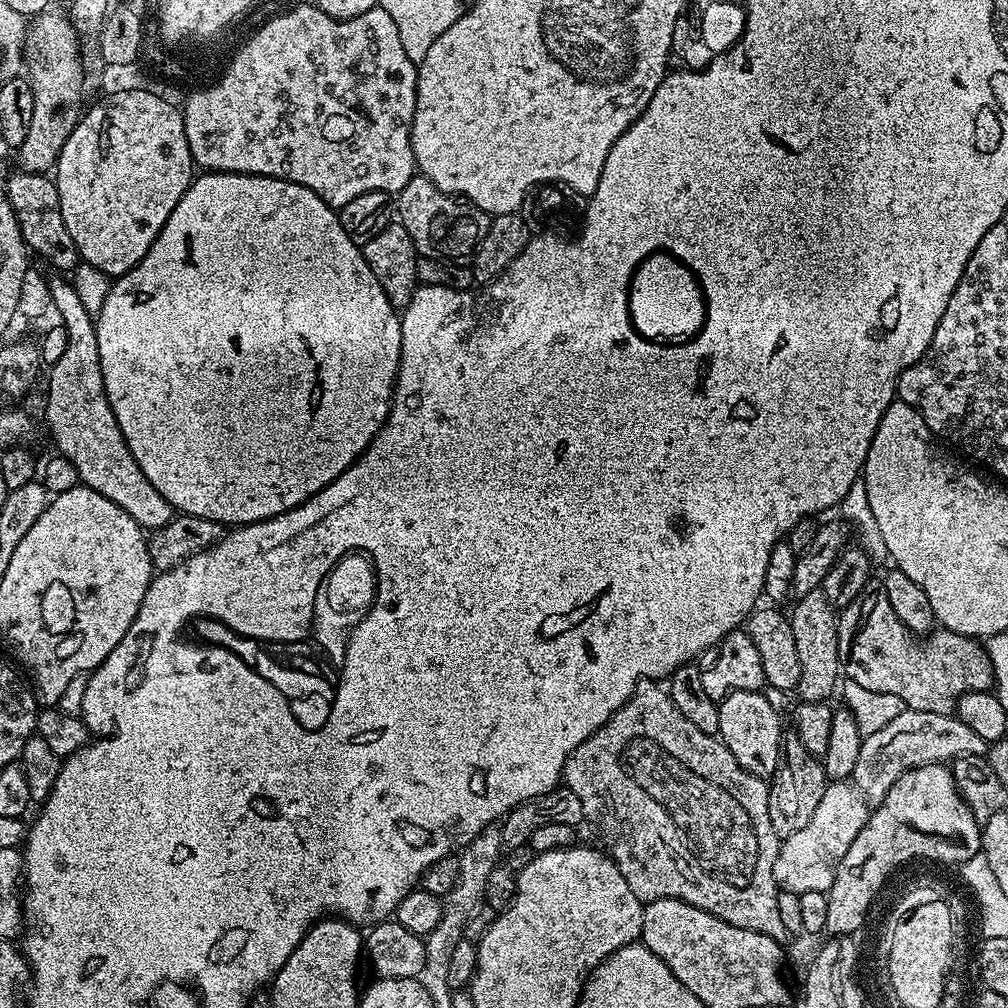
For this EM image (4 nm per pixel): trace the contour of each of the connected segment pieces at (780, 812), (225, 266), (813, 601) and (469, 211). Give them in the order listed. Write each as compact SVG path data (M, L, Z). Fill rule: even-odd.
M785 731L780 737L780 761L768 784L770 826L774 826L776 835L783 838L802 830L802 826L810 822L814 810L818 810L818 802L822 802L822 794L829 783L823 763L802 746L796 731Z
M204 172L197 175L189 184L186 194L174 206L170 218L162 226L158 238L146 250L146 254L126 274L115 277L109 286L109 293L102 303L101 312L94 318L96 337L98 338L98 358L102 362L102 382L106 386L106 398L110 402L110 410L114 410L114 418L122 430L122 438L126 438L126 446L130 446L130 454L134 454L134 462L142 466L142 474L150 478L150 486L170 502L170 506L177 512L186 516L197 516L213 520L216 524L225 526L243 526L253 524L266 518L274 518L286 510L296 508L302 502L306 502L318 490L322 490L338 474L342 474L350 465L359 458L370 446L370 442L378 434L380 427L388 420L388 411L392 405L392 392L396 388L396 375L400 365L402 354L402 330L400 329L400 312L386 298L378 278L374 278L374 270L366 266L361 245L355 244L346 234L346 230L340 228L339 219L334 218L334 209L324 203L321 196L316 196L314 190L294 186L288 180L274 180L262 176L251 176L245 172Z
M820 588L810 590L810 594L799 597L795 603L792 612L790 611L790 619L795 645L798 646L798 663L802 666L802 674L796 683L795 691L800 692L801 701L824 702L829 699L828 695L832 691L837 691L838 681L842 676L836 629L838 612Z
M419 174L412 176L410 182L395 193L394 212L400 215L397 216L398 223L406 226L406 234L410 234L420 256L449 262L464 262L476 253L482 238L486 238L490 219L489 213L483 212L469 200L438 190L430 178Z

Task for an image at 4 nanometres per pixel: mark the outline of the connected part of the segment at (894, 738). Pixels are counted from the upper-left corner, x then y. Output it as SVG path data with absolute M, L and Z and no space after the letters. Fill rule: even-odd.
M905 710L883 726L882 730L864 737L850 780L865 801L875 806L882 802L882 798L886 798L890 786L894 786L902 774L927 764L947 765L964 755L983 756L989 747L989 741L979 737L955 714L947 716Z

